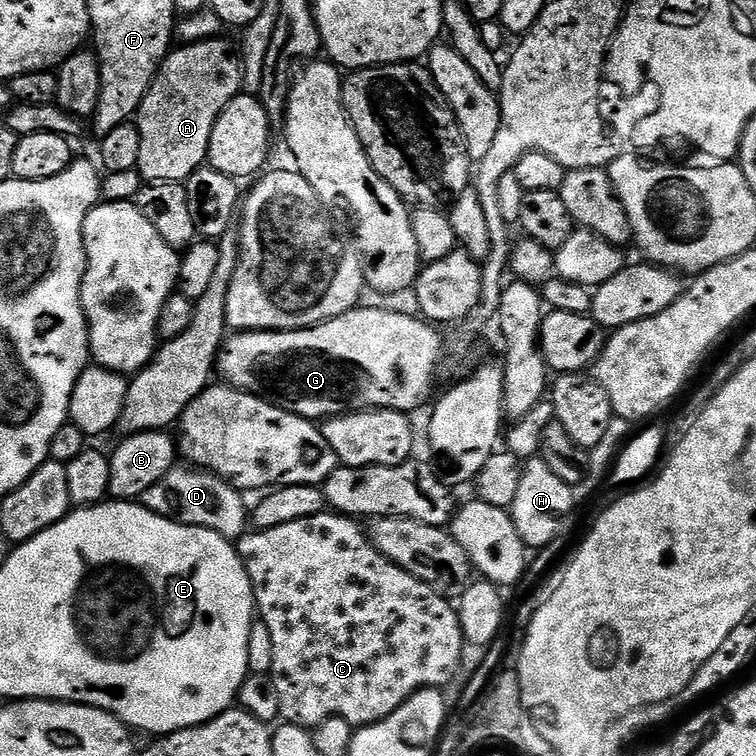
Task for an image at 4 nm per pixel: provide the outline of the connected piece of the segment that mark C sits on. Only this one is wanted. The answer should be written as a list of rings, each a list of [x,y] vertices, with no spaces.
[[[325,510],[310,518],[298,518],[282,526],[263,530],[252,530],[239,537],[238,551],[246,566],[246,574],[252,583],[252,593],[256,599],[256,612],[259,619],[270,626],[270,638],[274,642],[274,666],[271,678],[278,690],[278,706],[281,717],[289,724],[309,730],[318,727],[331,716],[346,718],[353,726],[376,724],[394,714],[400,706],[422,688],[437,688],[447,685],[456,672],[460,659],[464,656],[466,641],[462,634],[459,611],[449,597],[441,594],[431,584],[423,584],[394,562],[390,562],[368,540],[368,533],[359,519],[342,516],[331,510]]]

